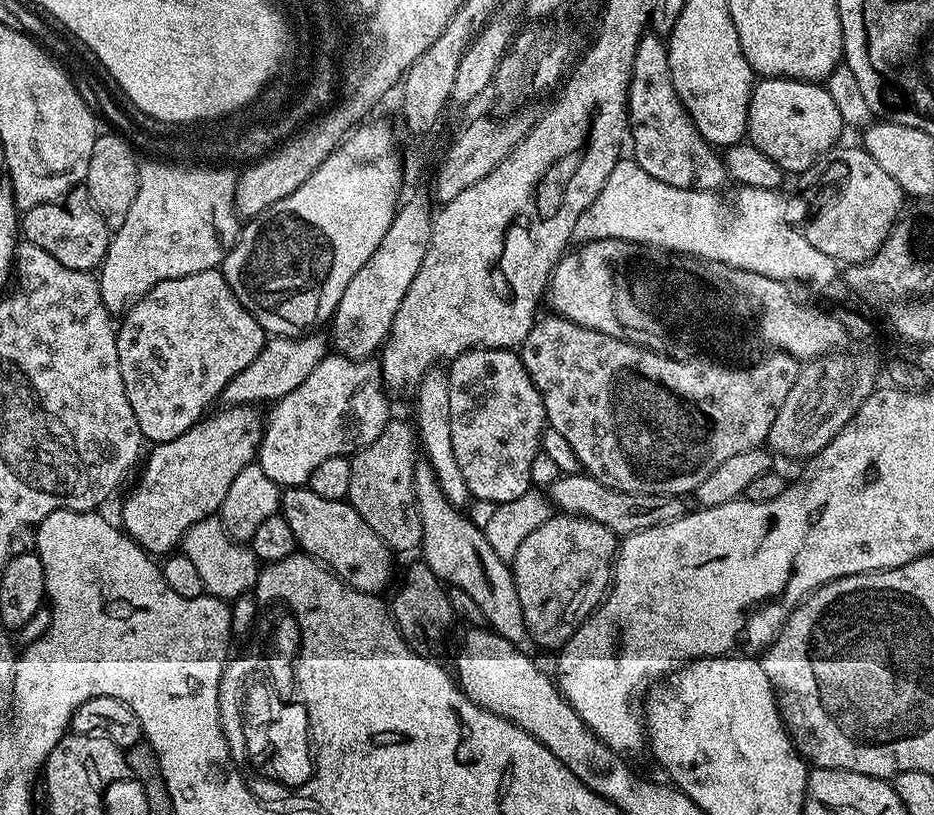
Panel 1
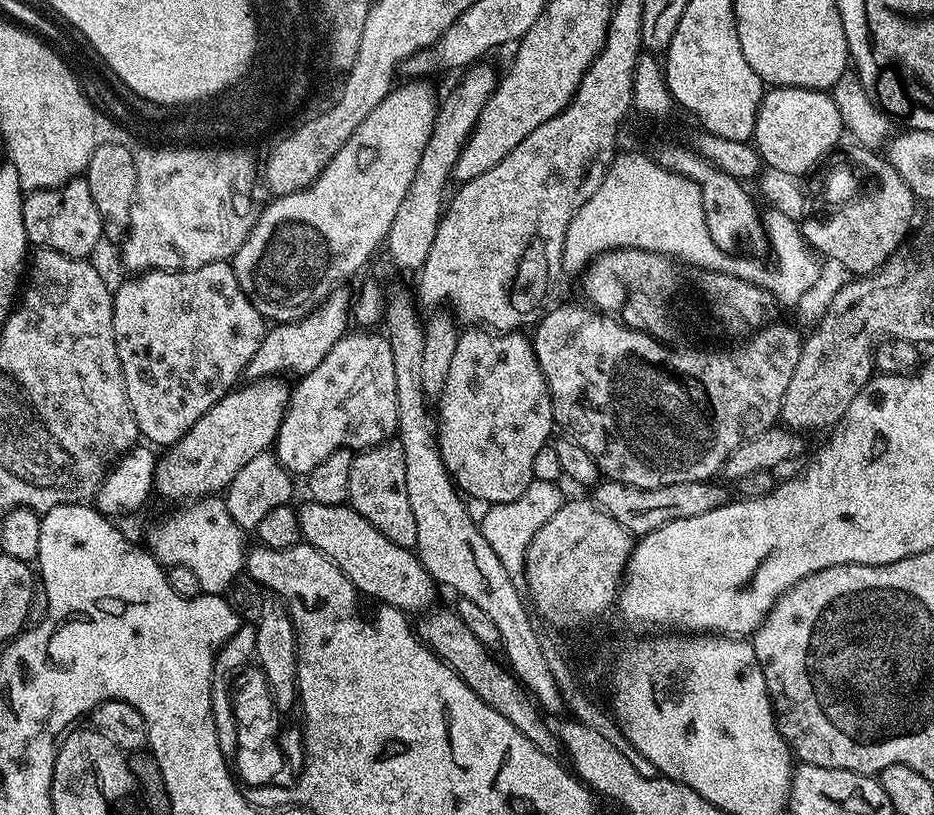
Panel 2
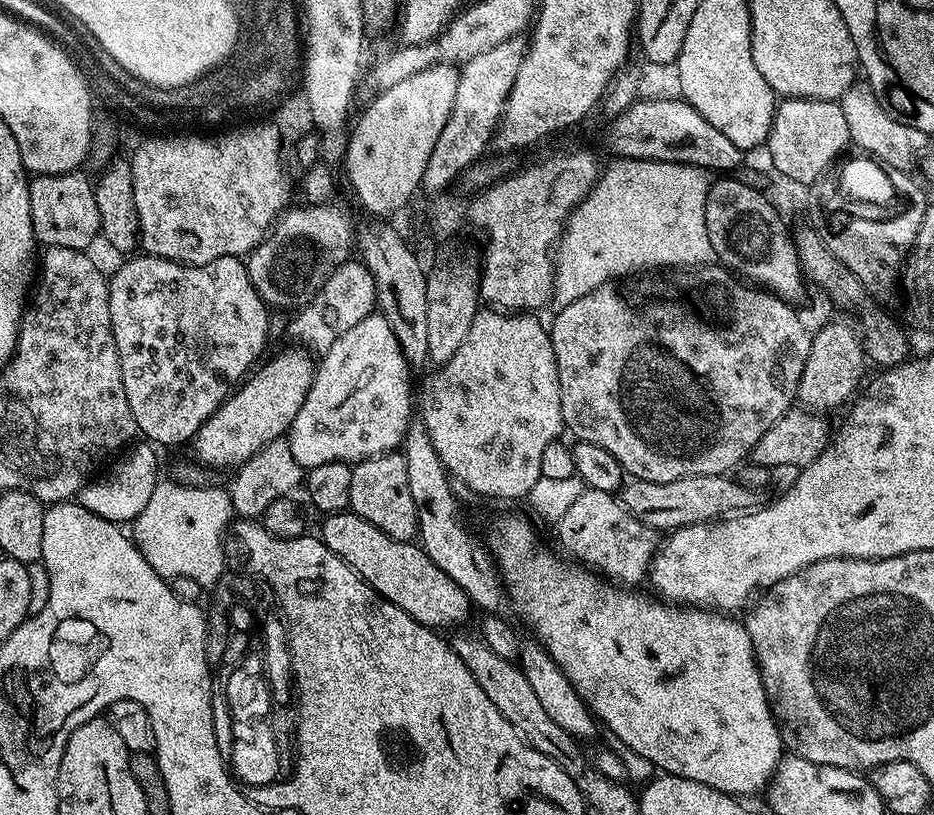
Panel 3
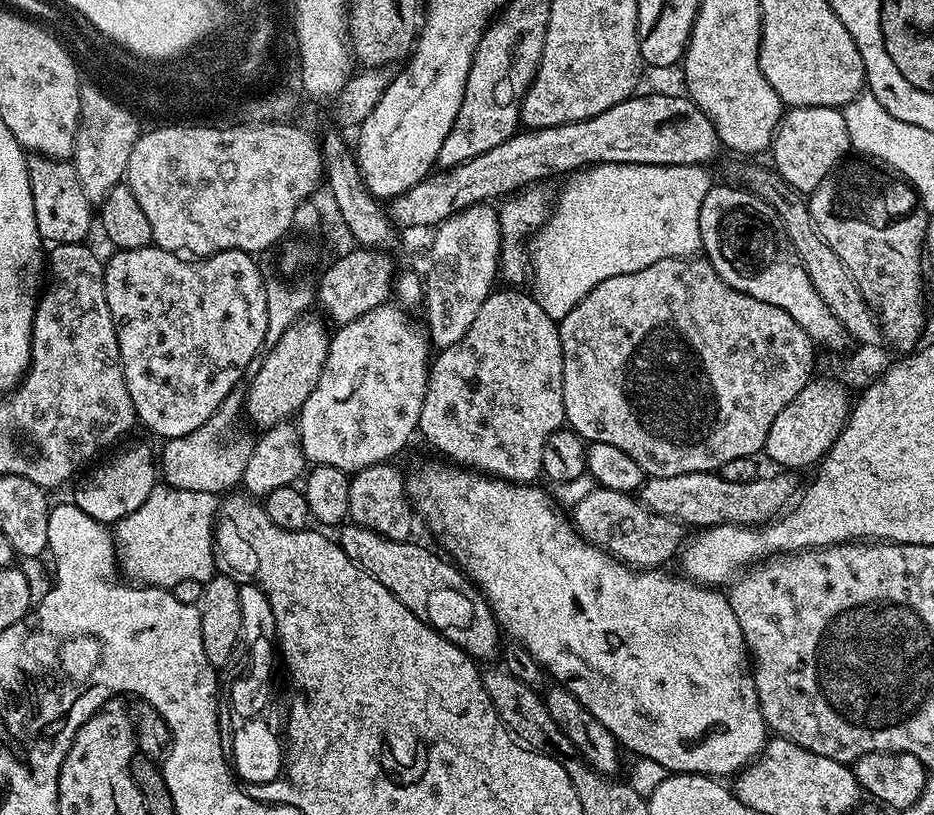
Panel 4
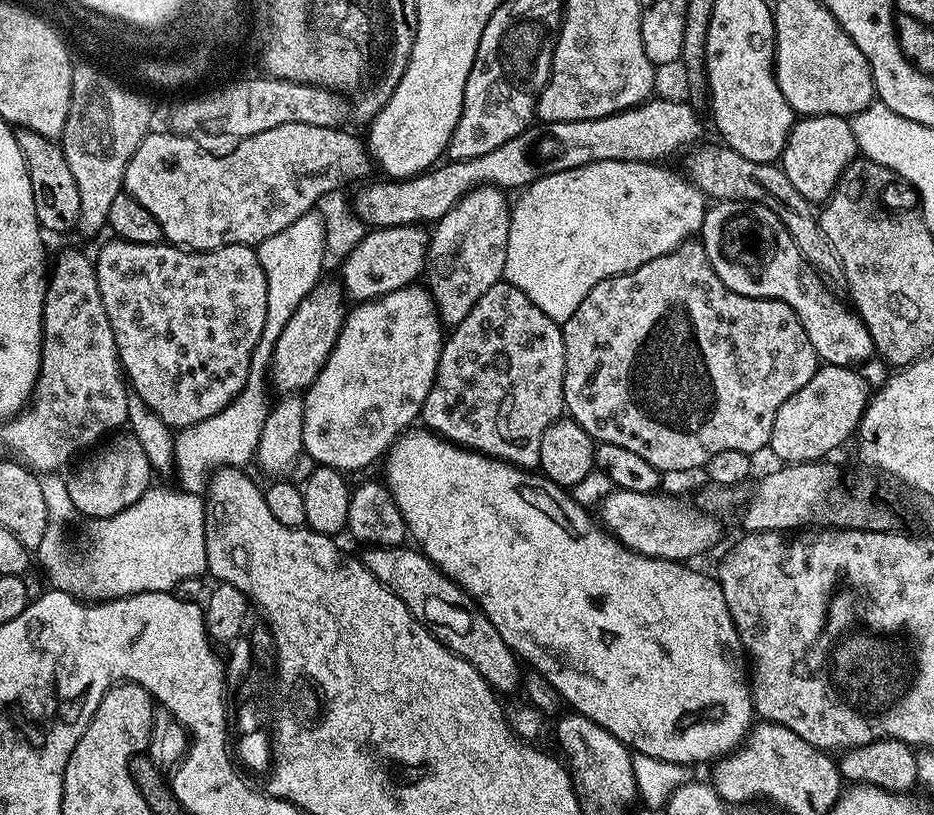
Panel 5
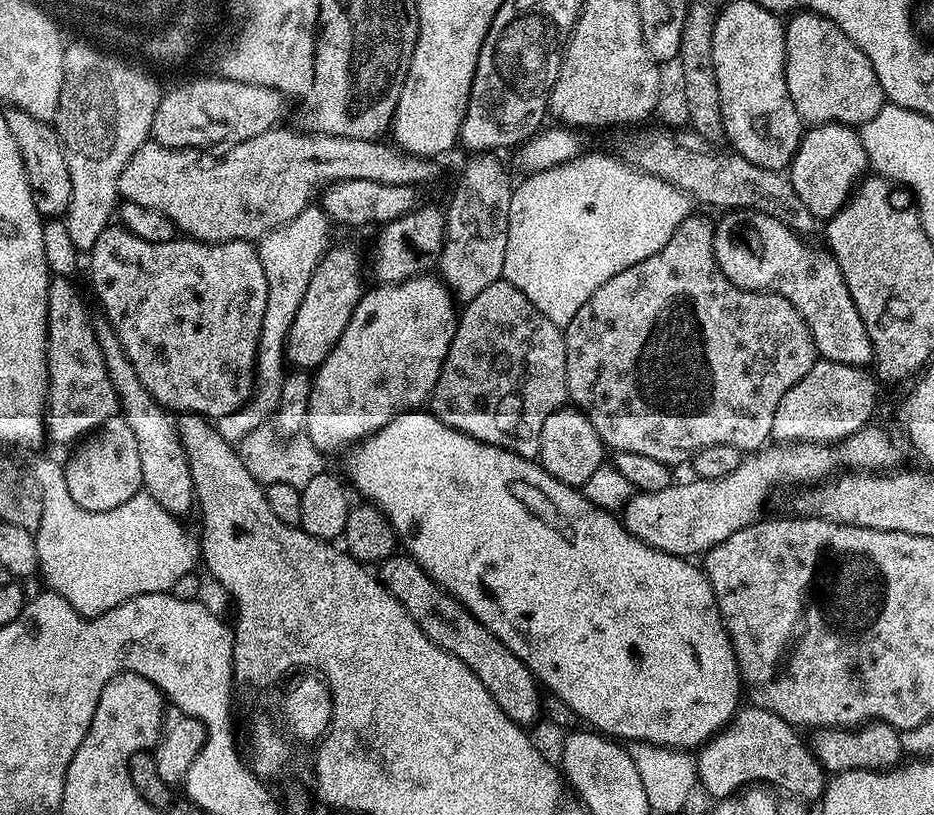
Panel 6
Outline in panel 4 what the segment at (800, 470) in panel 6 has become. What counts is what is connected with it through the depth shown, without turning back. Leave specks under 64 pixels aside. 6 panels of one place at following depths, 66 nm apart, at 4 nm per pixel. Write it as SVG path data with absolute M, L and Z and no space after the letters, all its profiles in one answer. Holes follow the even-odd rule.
M599 486L587 494L582 502L578 502L570 520L584 539L598 548L607 550L617 560L623 560L636 570L656 570L667 565L664 563L672 555L672 559L677 555L685 539L685 529L677 521L651 512L635 495L618 490L606 490Z

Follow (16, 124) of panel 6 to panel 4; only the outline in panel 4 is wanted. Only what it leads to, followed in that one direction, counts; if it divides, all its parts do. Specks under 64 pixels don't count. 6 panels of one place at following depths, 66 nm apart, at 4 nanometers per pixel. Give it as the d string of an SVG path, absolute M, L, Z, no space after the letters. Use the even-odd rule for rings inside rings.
M36 154L29 159L28 177L41 241L52 246L87 241L92 224L94 228L94 205L86 198L82 182L78 182L75 166L68 160L53 160L50 156Z

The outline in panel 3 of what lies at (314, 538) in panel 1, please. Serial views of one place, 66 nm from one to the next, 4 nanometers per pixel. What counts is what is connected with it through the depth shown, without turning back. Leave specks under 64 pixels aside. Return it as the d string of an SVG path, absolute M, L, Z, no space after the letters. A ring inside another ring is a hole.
M350 510L329 512L321 520L324 521L318 531L319 539L382 599L406 610L406 614L425 626L460 624L467 618L470 609L468 596L446 574L442 574L434 562L430 562L419 543L398 542Z

